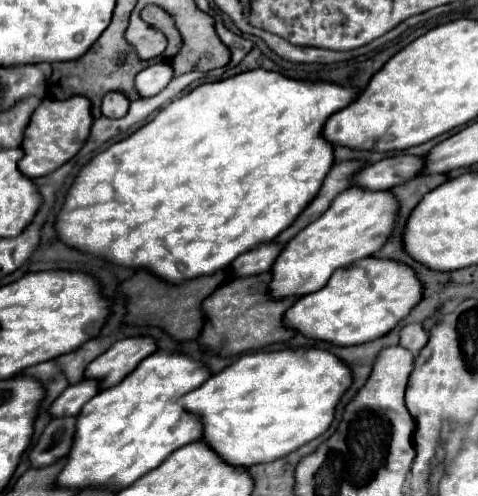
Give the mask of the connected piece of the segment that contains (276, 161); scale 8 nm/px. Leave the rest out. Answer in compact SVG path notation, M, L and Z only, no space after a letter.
M264 68L240 72L226 80L200 84L186 96L174 100L164 110L160 110L154 120L150 120L148 124L138 128L132 136L128 136L126 140L120 140L120 142L112 144L108 150L96 154L80 170L76 182L72 184L72 188L68 192L64 208L58 214L58 222L56 222L58 236L60 236L60 240L64 240L66 244L70 244L74 248L86 250L96 256L104 256L120 266L146 268L152 274L156 274L164 280L170 280L170 282L184 282L184 280L190 280L196 276L204 276L204 274L222 270L222 268L230 266L230 262L236 256L240 256L242 252L258 246L260 242L274 240L282 230L286 230L296 220L296 216L300 216L300 212L304 212L304 208L308 206L308 200L312 200L312 196L316 196L316 192L320 190L320 184L324 184L324 178L334 164L334 146L324 140L324 134L322 134L324 124L334 112L346 108L360 92L362 90L356 86L340 86L340 84L334 84L328 80L316 80L316 82L294 80L294 78L282 76L280 72L270 72Z

